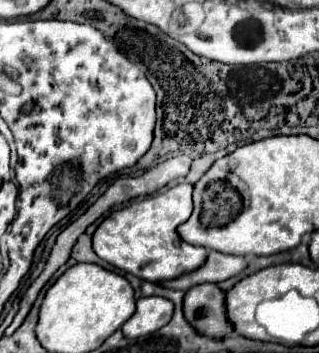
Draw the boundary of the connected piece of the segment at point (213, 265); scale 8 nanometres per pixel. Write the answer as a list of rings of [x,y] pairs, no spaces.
[[[210,251],[206,265],[202,265],[202,269],[198,269],[198,273],[190,273],[190,277],[182,277],[180,281],[170,281],[168,287],[188,291],[188,289],[202,285],[202,283],[222,283],[230,277],[236,277],[246,267],[248,267],[248,263],[244,257],[224,255],[220,251]]]

